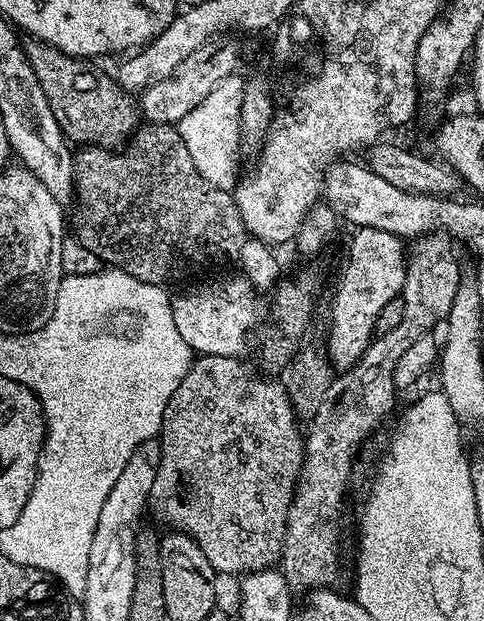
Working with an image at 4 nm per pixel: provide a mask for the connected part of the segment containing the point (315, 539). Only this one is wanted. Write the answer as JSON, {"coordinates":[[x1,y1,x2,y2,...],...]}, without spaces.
{"coordinates":[[444,231,419,235,407,247,407,266,405,280,400,297,403,301,403,321,395,329,378,334,365,351,365,356,350,369,338,374,319,405,319,413,308,420,305,436,305,464,297,482,297,492,293,495,293,504,287,519,287,533,279,560,279,570,289,582,290,588,309,587,308,589,329,589,341,575,341,518,345,515,345,494,349,491,349,478,353,475,353,462,365,443,365,438,389,415,399,395,395,385,395,365,403,353,414,350,417,342,436,325,448,320,455,293,463,283,461,269,457,265,457,255,453,252,454,240]]}

